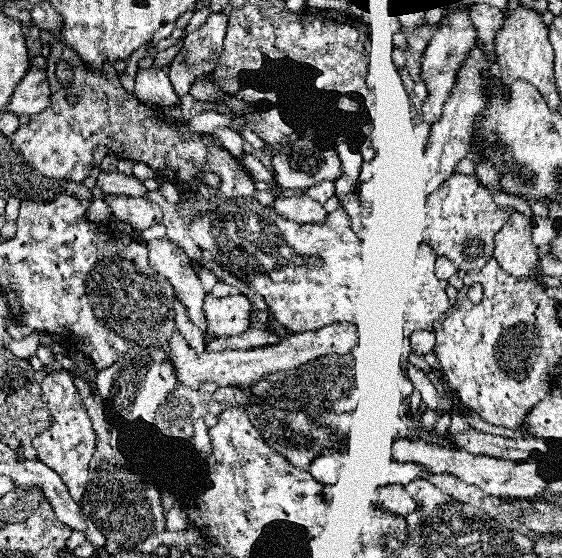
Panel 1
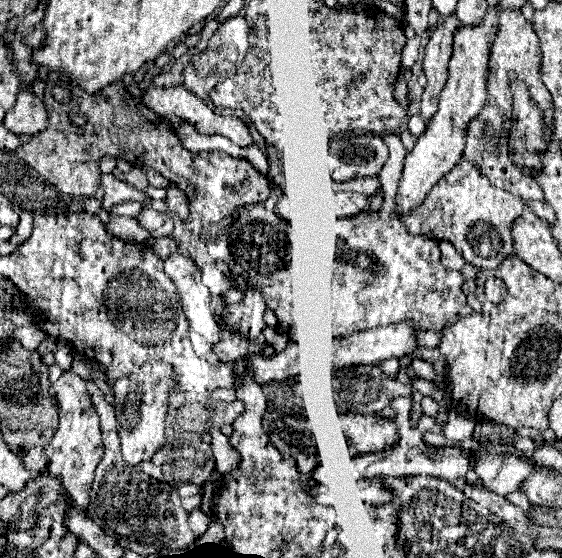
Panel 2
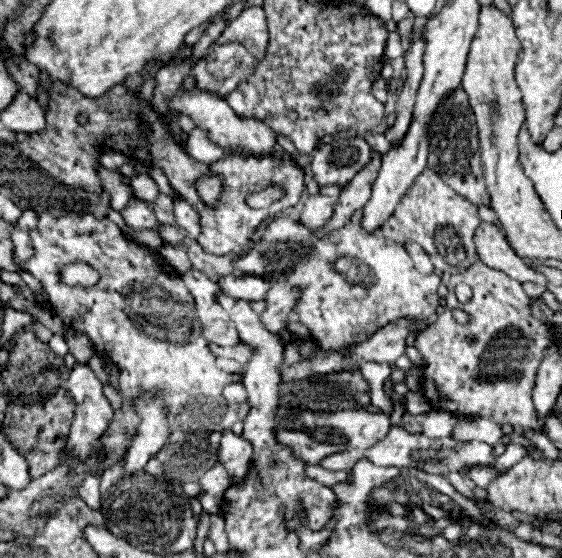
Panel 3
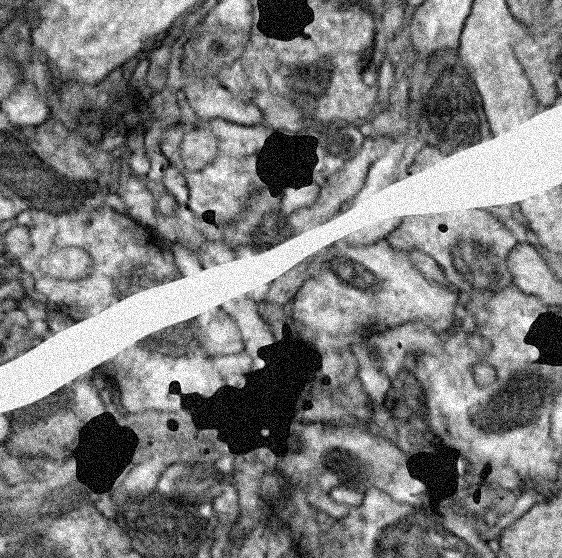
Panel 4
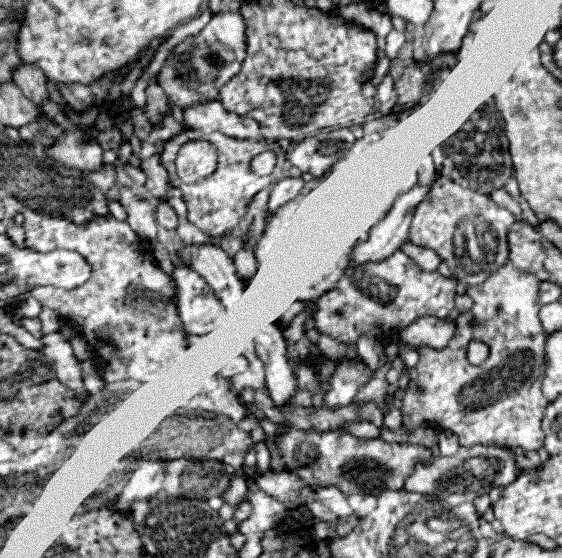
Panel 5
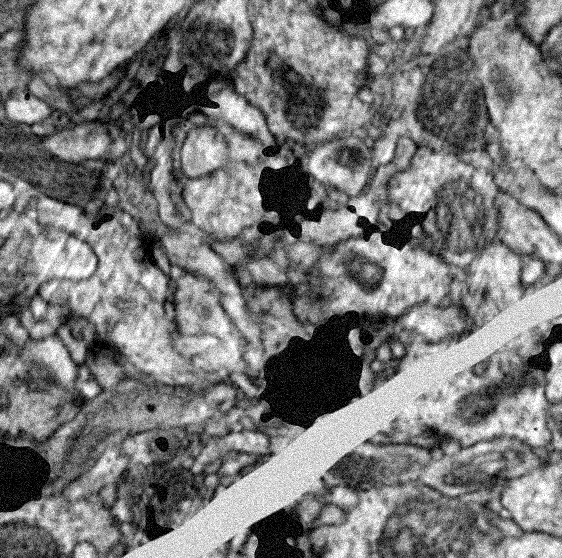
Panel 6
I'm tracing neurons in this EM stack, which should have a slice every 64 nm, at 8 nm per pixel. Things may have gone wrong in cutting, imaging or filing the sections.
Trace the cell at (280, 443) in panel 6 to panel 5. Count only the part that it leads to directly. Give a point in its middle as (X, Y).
(329, 497)

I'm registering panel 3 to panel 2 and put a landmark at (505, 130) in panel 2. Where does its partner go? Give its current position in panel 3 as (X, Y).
(470, 131)

